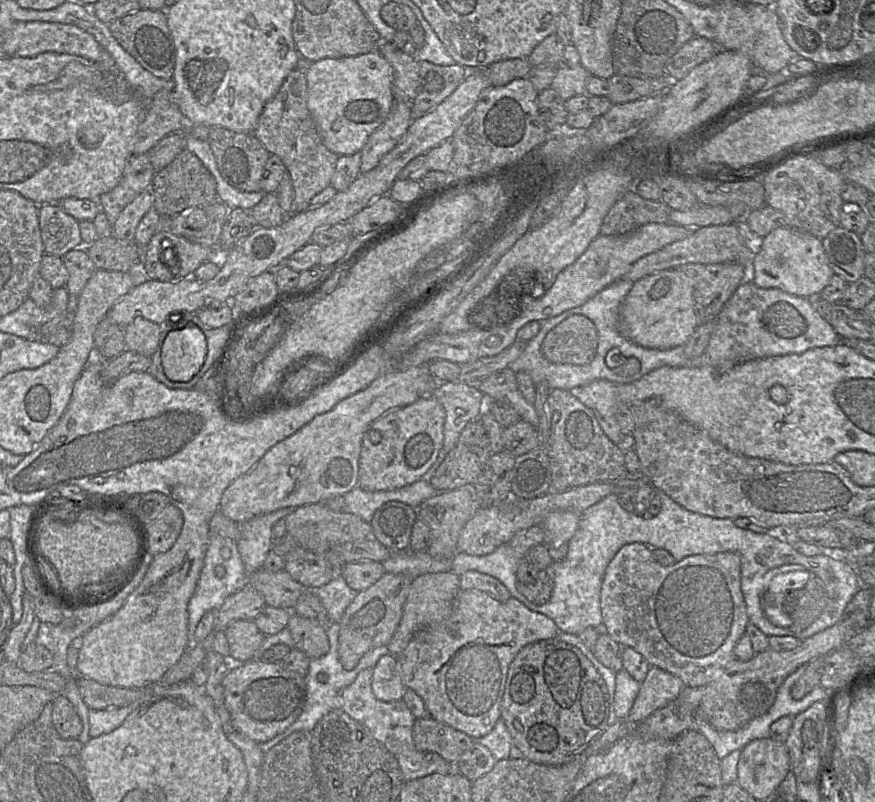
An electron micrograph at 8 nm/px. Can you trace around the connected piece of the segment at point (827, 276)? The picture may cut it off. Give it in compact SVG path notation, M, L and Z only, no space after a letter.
M779 227L765 237L756 237L753 283L764 289L776 288L802 298L817 297L834 275L821 239L791 227Z

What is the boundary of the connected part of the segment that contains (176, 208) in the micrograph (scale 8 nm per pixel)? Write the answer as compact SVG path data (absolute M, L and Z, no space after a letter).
M187 149L167 166L155 173L150 191L154 196L153 208L161 217L173 218L196 207L207 206L217 200L216 181L200 159Z

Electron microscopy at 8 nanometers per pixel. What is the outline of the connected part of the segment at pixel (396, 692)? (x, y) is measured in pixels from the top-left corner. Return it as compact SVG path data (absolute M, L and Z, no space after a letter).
M382 656L373 668L371 688L375 697L381 701L402 700L407 690L398 670L398 658Z

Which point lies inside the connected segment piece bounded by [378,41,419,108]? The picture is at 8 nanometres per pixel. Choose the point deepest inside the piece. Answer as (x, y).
(406, 69)

